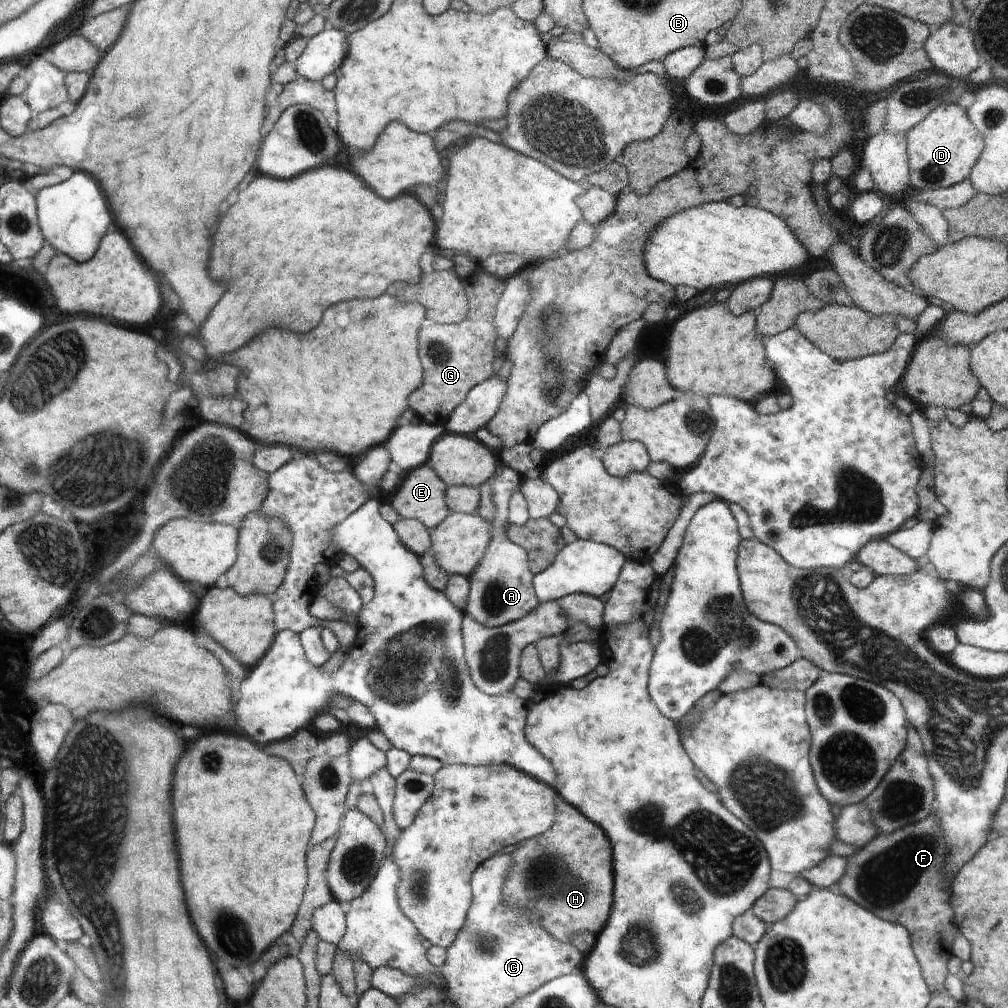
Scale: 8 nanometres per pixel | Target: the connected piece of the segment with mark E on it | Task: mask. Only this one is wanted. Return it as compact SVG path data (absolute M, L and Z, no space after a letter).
M425 463L404 475L391 505L401 517L414 518L434 528L451 513L445 499L447 491L445 481Z

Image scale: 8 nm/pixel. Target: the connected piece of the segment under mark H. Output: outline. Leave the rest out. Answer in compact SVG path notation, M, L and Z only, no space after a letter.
M560 795L554 798L557 819L552 828L540 836L529 838L518 845L512 856L512 866L506 876L504 890L506 904L512 908L528 908L540 914L540 924L556 940L568 943L574 934L581 931L598 932L604 920L609 918L612 906L612 884L616 884L616 874L612 874L612 850L600 825L586 817L579 809L567 803Z

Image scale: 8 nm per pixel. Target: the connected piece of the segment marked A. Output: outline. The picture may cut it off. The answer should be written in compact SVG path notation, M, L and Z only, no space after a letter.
M506 464L498 468L498 472L491 476L488 481L490 492L492 492L492 504L496 508L494 520L490 522L490 546L486 551L485 558L478 563L477 570L469 578L469 595L467 598L466 612L478 624L488 627L499 627L508 623L513 623L524 618L530 612L538 608L538 597L534 596L532 588L532 574L530 574L530 562L527 552L522 546L512 544L506 536L506 526L508 526L508 502L510 496L518 490L520 486L520 476L513 468Z

